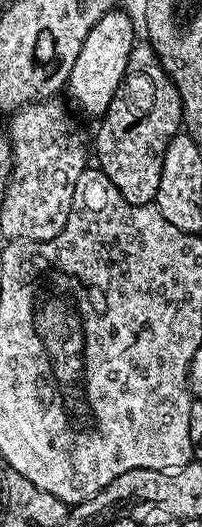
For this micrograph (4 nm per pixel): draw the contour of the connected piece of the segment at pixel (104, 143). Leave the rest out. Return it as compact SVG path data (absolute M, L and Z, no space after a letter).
M148 43L134 44L131 59L127 63L127 71L123 71L123 79L107 107L107 111L100 118L101 126L97 129L97 149L95 145L95 161L99 168L115 183L119 195L127 199L129 205L148 205L156 202L159 191L159 175L163 167L163 155L167 151L167 143L182 128L181 104L179 91L171 83L167 71L158 63Z

